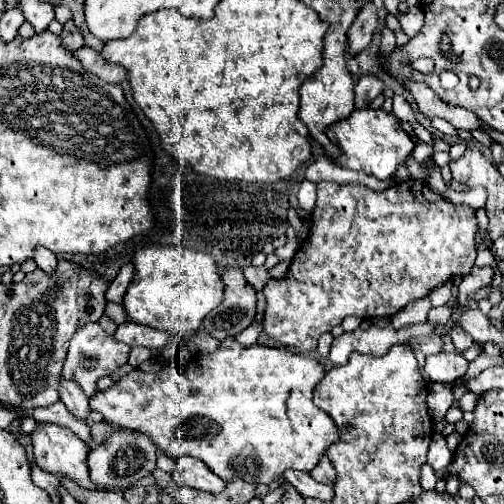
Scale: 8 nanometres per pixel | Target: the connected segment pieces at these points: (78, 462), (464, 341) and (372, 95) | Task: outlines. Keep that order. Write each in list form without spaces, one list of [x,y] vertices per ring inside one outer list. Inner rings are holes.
[[[39,422],[31,432],[31,440],[37,466],[55,476],[69,476],[85,488],[97,488],[87,472],[89,448],[69,428],[53,422]]]
[[[457,326],[451,328],[451,334],[449,334],[449,336],[451,336],[455,348],[461,350],[461,352],[465,352],[467,348],[471,348],[471,344],[473,344],[473,338],[471,338],[469,334],[463,334],[463,330],[459,330]]]
[[[363,76],[355,84],[355,106],[367,108],[383,92],[383,82],[377,76]]]

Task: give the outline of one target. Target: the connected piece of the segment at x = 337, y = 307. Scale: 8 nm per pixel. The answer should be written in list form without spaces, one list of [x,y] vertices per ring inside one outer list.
[[[405,180],[401,184],[393,184],[391,188],[383,192],[375,192],[363,184],[337,184],[337,182],[319,182],[317,184],[317,202],[311,212],[311,228],[307,240],[299,246],[299,250],[293,256],[293,262],[289,266],[289,272],[285,278],[271,278],[267,280],[267,286],[263,288],[263,294],[267,298],[267,308],[265,308],[265,318],[263,318],[263,328],[265,332],[281,342],[287,348],[295,348],[295,352],[315,352],[317,350],[317,340],[323,332],[329,332],[331,328],[339,326],[347,316],[355,316],[359,320],[367,318],[391,318],[403,306],[407,306],[413,300],[421,300],[431,294],[433,288],[443,286],[453,274],[467,274],[473,264],[475,264],[475,232],[477,232],[477,218],[475,210],[469,206],[457,206],[449,200],[445,200],[441,194],[433,192],[431,186],[423,180]]]

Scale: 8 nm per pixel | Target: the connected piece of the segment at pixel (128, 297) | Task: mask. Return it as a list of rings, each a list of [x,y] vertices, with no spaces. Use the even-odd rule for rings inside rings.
[[[149,246],[133,256],[135,278],[125,292],[123,308],[133,322],[185,334],[197,330],[203,318],[223,302],[223,282],[217,274],[217,264],[207,252],[195,252],[179,246]]]

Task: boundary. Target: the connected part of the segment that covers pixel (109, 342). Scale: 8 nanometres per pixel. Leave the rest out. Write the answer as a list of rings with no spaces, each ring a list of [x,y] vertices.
[[[89,322],[87,326],[75,330],[69,342],[69,350],[63,366],[63,378],[71,378],[71,382],[79,382],[87,398],[93,398],[93,394],[97,392],[97,380],[103,376],[111,376],[117,368],[121,368],[127,362],[127,358],[129,358],[127,344],[117,342],[113,336],[103,332],[103,328],[97,322]]]

